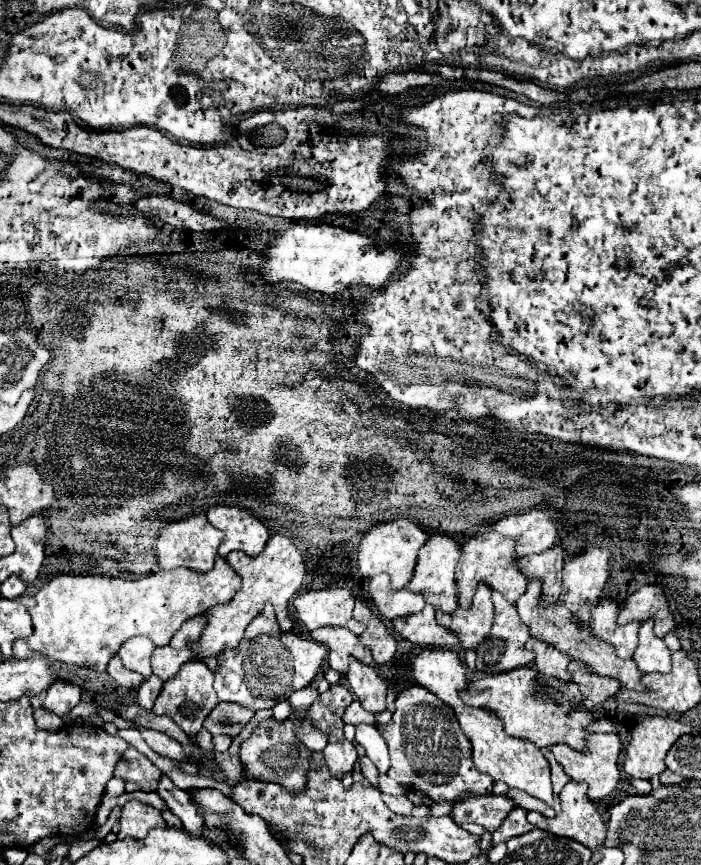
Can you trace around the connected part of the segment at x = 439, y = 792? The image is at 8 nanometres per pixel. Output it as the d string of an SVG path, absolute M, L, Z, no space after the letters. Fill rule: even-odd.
M420 686L406 688L396 698L396 710L388 724L376 724L388 740L392 766L388 776L410 790L426 792L434 802L458 800L462 792L492 794L494 780L476 770L472 762L472 746L454 716L454 710Z

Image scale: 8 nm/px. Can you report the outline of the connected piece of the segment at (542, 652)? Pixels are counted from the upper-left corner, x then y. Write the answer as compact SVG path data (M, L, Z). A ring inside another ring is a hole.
M534 640L532 648L536 652L536 668L544 676L556 676L560 680L572 678L572 658L568 654L542 640Z

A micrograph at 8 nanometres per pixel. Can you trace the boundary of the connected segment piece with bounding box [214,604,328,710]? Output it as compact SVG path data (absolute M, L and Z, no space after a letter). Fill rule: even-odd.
M266 604L264 612L248 624L242 642L236 648L224 648L224 652L218 654L214 690L222 702L238 702L254 710L274 708L278 702L288 700L292 692L308 686L326 656L328 648L324 648L324 644L294 632L282 632L274 608Z

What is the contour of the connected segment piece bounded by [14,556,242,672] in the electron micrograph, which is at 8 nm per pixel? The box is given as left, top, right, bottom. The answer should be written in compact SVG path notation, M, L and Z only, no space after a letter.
M216 558L216 564L210 572L196 572L190 568L174 568L174 570L158 570L156 574L150 574L140 580L124 580L124 578L108 578L108 576L88 576L86 580L70 580L74 576L56 576L48 584L40 588L40 592L34 596L36 606L30 608L34 632L32 636L24 640L14 642L14 656L16 658L28 658L34 650L44 652L48 658L64 662L64 664L78 664L86 668L94 668L98 672L106 670L108 660L112 654L118 652L118 648L134 636L148 636L156 646L166 646L172 636L180 630L180 626L196 616L204 614L208 608L232 600L232 596L242 588L242 578L228 566L224 558Z

